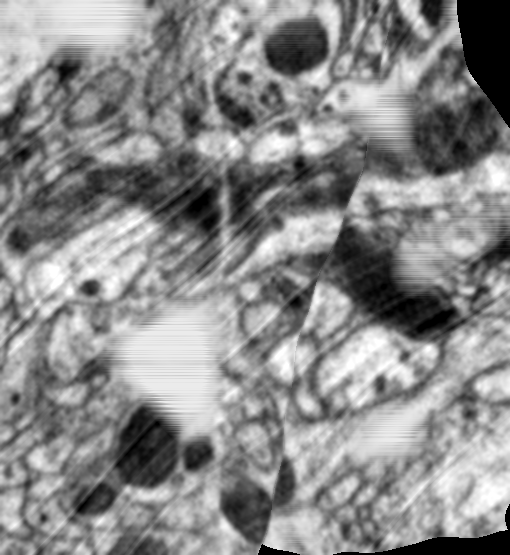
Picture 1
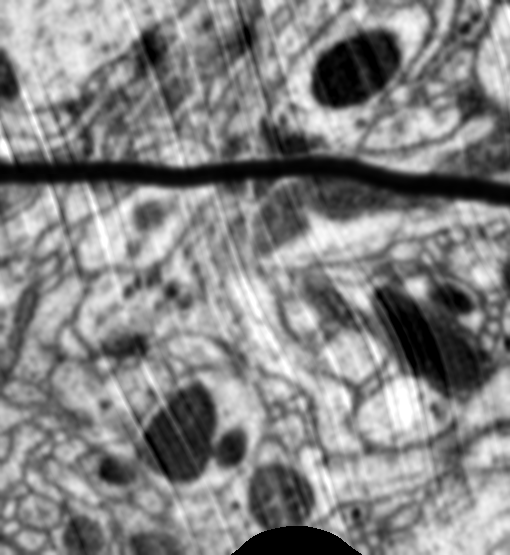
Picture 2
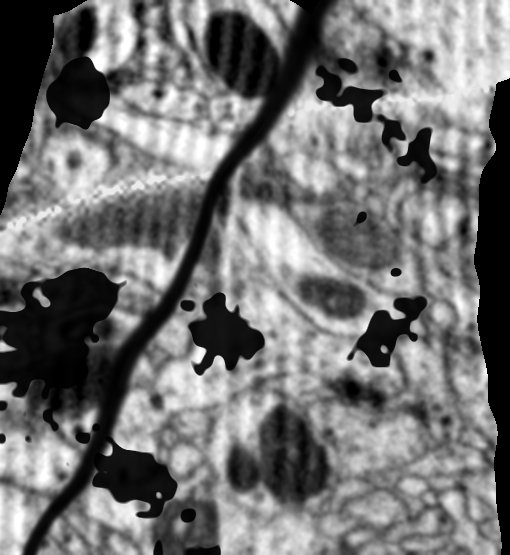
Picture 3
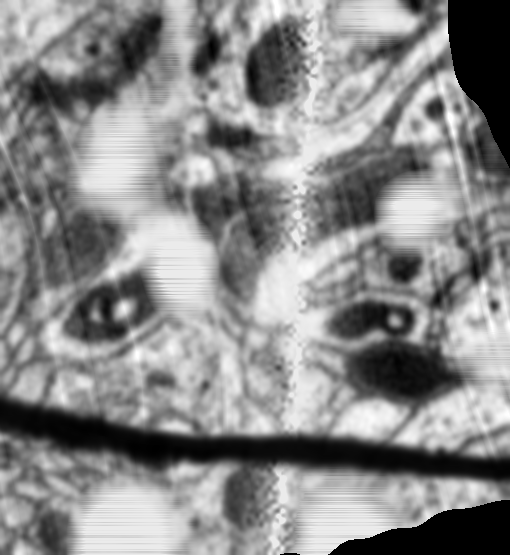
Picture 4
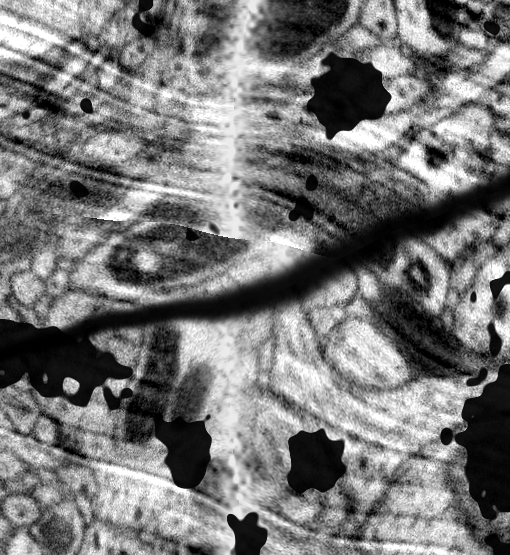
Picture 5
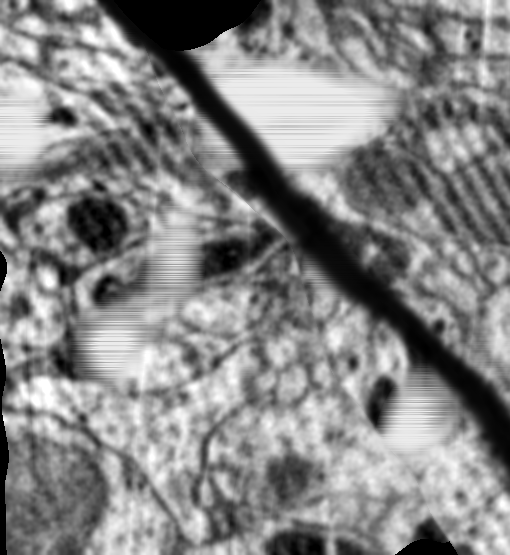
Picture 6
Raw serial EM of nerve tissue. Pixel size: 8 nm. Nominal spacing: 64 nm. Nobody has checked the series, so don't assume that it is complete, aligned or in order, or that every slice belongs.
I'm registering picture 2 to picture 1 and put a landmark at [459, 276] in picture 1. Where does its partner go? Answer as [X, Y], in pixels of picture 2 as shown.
[480, 305]

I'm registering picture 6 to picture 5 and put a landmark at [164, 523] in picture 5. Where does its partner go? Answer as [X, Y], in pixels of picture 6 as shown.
[354, 512]

